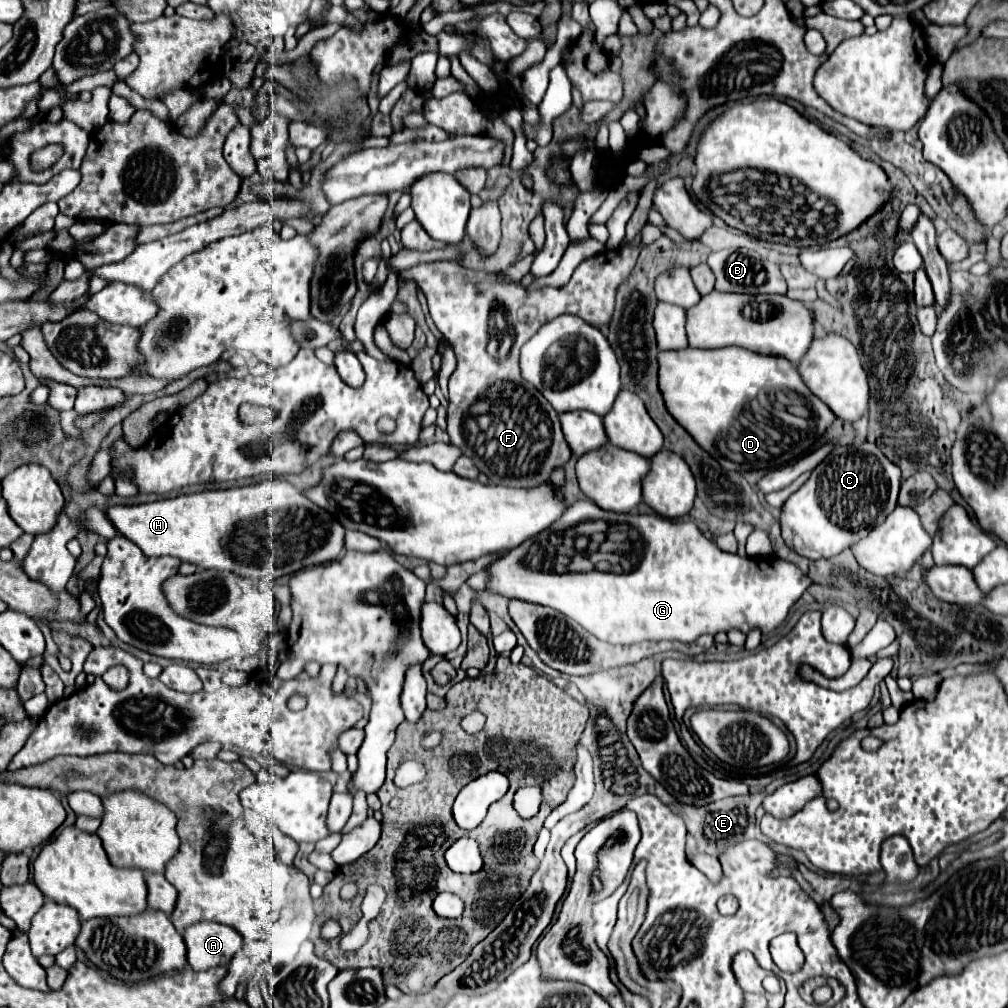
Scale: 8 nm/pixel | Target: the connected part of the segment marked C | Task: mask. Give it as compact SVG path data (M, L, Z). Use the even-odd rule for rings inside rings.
M849 444L833 448L813 470L811 478L787 498L781 512L783 540L797 554L819 560L833 558L865 538L875 520L879 524L895 510L901 470L875 444Z

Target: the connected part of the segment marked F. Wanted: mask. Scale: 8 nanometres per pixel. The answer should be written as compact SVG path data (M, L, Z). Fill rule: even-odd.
M623 248L623 250L609 250L609 252L599 252L597 256L585 258L573 272L571 280L561 286L541 286L535 290L529 290L521 282L511 282L503 272L499 274L489 274L483 270L473 270L465 268L457 262L431 262L431 264L417 264L409 270L403 272L405 280L415 282L429 304L431 318L435 320L435 326L439 332L449 340L453 346L453 352L457 356L457 368L449 378L449 416L447 416L447 434L451 438L451 444L457 446L467 458L473 460L473 464L483 472L491 484L503 484L503 486L517 486L517 488L529 488L531 484L543 484L543 480L549 480L551 470L555 466L563 466L569 456L571 448L561 432L559 424L559 414L553 410L551 404L547 404L547 398L537 392L537 396L531 396L525 388L521 390L515 378L521 378L519 370L519 350L521 346L547 322L561 314L573 314L587 324L595 328L603 328L611 324L611 316L615 310L615 294L617 288L631 276L635 264L637 264L639 248ZM495 302L501 302L507 308L507 320L515 324L513 328L513 346L507 356L507 360L497 360L487 354L485 346L489 340L489 310Z

